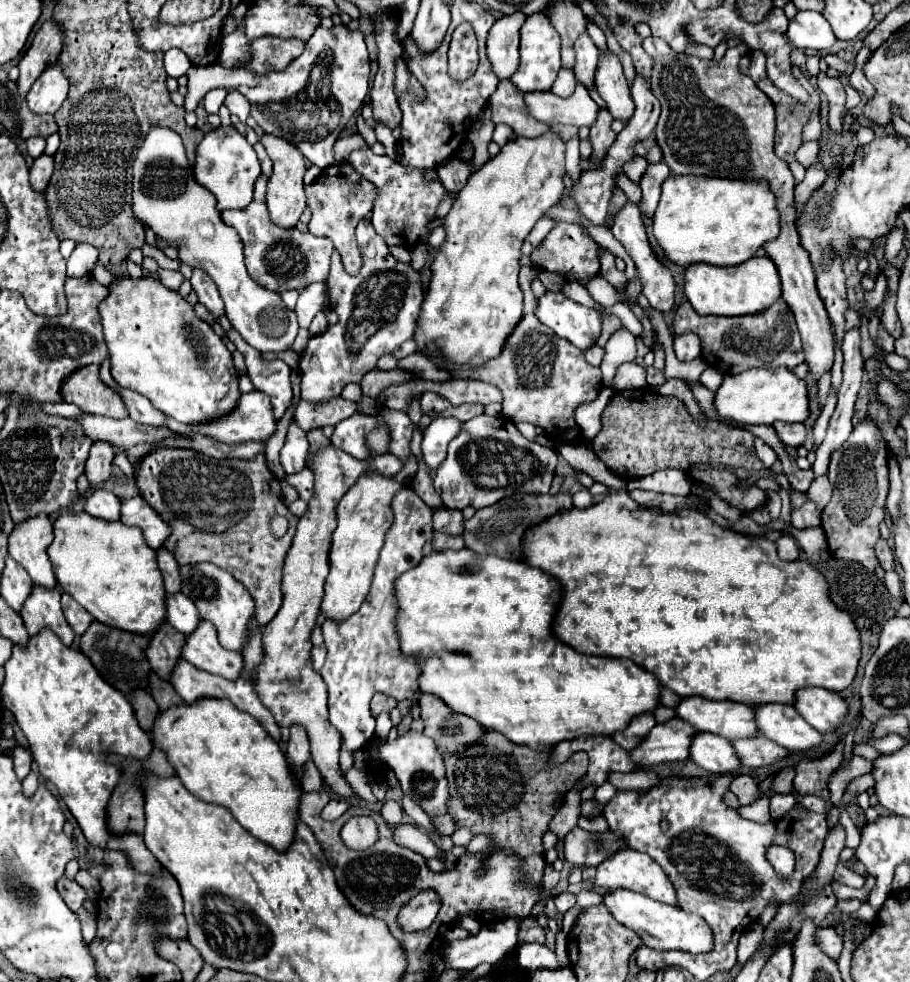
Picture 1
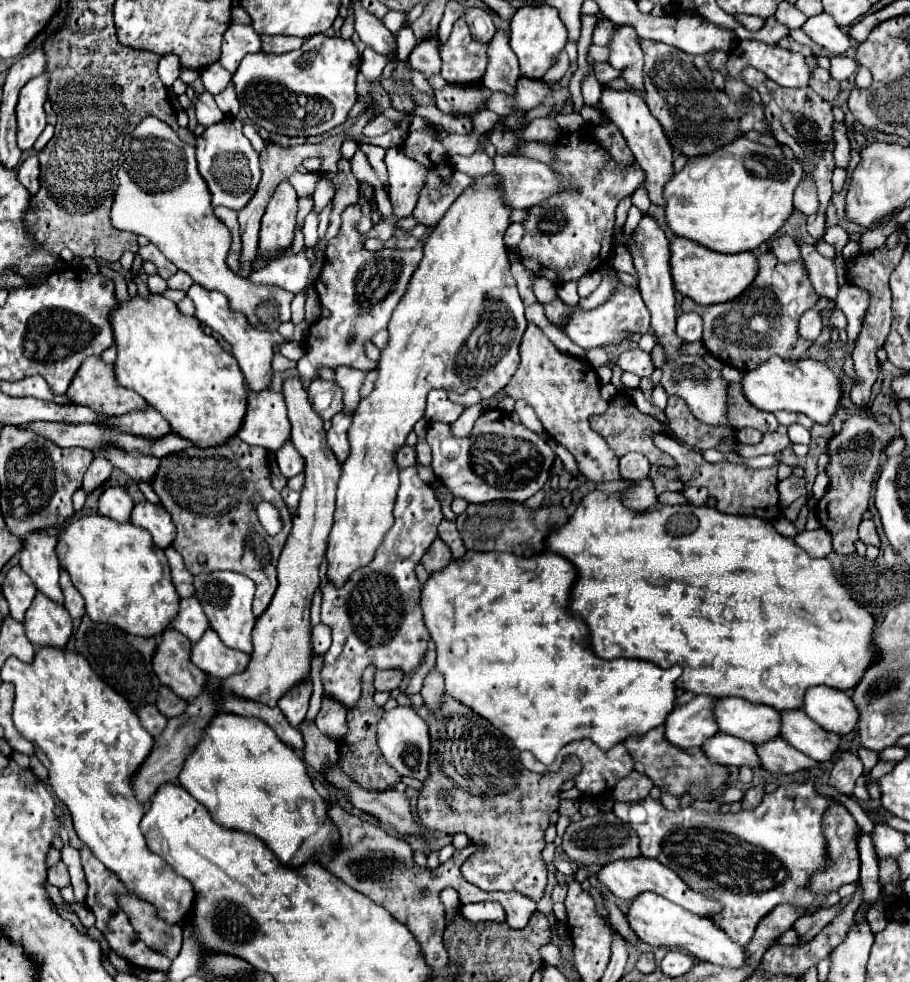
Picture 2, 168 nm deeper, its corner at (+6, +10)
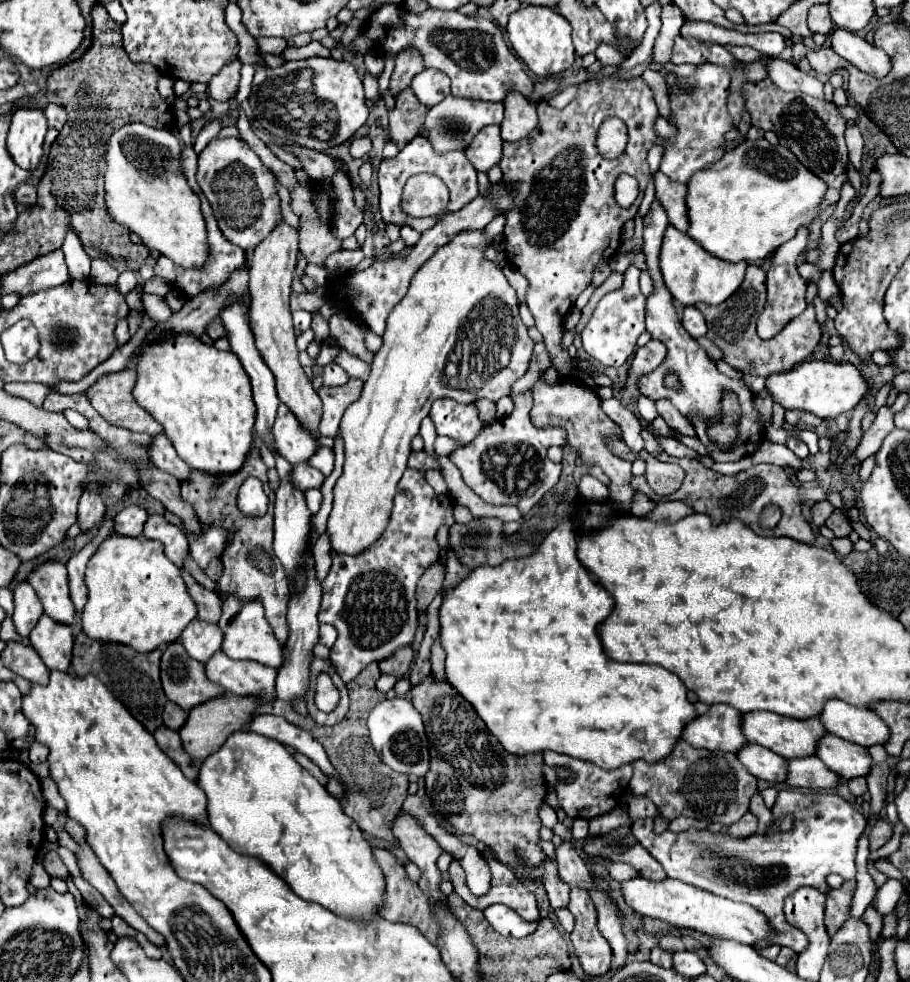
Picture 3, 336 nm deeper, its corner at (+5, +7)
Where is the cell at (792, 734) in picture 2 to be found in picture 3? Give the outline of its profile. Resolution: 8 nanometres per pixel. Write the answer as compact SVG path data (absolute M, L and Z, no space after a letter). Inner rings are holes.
M826 733L816 745L816 755L844 779L852 779L858 775L868 775L872 767L872 757L866 747L856 743L848 743L836 735Z

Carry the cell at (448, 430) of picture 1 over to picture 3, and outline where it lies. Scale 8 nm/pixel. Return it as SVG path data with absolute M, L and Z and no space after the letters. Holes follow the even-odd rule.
M409 467L404 472L398 493L394 497L394 509L390 523L382 537L370 545L364 553L358 557L340 557L336 555L330 567L328 577L322 583L322 605L318 619L320 623L330 623L338 631L338 639L330 649L330 661L340 675L344 683L350 683L368 663L382 661L384 657L392 657L396 649L404 645L412 645L416 629L418 629L418 603L416 603L416 583L426 567L438 561L438 543L436 543L436 531L442 525L452 525L452 505L442 505L442 497L436 495L436 491L428 485L424 475Z

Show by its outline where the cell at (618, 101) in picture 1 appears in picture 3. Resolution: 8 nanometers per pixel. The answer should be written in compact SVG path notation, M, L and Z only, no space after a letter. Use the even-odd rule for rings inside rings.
M656 171L654 187L656 187L656 199L664 205L670 225L676 227L678 231L686 233L686 229L688 229L688 217L686 217L686 205L684 205L686 185L672 181L670 177L664 177L664 173Z

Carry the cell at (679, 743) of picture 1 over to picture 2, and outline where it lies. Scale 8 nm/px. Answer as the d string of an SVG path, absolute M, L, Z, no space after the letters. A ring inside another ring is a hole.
M695 696L685 706L677 706L665 722L667 740L679 748L703 746L705 740L719 732L713 716L713 706L713 696Z

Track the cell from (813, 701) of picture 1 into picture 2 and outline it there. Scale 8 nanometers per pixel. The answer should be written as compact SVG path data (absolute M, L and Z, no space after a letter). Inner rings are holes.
M827 686L807 690L803 710L821 728L841 736L853 732L859 722L859 710L851 696L843 690L831 690Z

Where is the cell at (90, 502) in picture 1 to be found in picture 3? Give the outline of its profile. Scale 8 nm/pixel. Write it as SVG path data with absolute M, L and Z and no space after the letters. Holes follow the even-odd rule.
M124 505L116 515L114 515L114 531L120 535L128 537L138 537L142 535L142 527L146 521L148 513L138 507L138 505Z

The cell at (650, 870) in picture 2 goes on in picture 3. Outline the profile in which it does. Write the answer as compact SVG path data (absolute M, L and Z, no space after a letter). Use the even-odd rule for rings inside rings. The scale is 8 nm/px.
M634 877L620 883L620 891L626 899L626 903L640 915L654 917L660 921L666 921L672 927L688 927L696 929L706 935L716 935L724 939L734 939L744 945L754 945L760 939L766 939L770 935L770 925L766 917L756 911L754 907L746 903L736 903L730 899L724 899L720 895L714 895L706 889L692 887L680 879L660 879L660 881L648 881L644 877Z

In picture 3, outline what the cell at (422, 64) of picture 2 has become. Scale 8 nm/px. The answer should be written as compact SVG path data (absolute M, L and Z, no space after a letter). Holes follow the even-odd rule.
M424 69L412 79L412 89L424 105L432 107L450 95L450 81L446 73L440 73L436 69Z

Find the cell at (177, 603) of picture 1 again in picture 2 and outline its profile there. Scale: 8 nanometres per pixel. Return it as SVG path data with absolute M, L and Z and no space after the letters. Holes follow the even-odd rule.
M185 598L185 600L181 600L181 610L171 626L175 630L179 630L181 634L185 634L191 642L197 642L209 628L209 620L207 620L203 608L199 606L197 598Z

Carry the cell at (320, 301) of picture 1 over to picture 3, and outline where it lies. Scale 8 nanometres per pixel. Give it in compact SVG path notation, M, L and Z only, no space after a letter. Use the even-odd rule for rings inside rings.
M294 311L294 313L292 313L292 319L294 319L296 331L306 331L306 329L310 327L312 315L310 315L308 311Z

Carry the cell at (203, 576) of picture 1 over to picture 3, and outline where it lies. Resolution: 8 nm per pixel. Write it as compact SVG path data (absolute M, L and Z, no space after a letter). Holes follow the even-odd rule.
M224 595L220 597L220 601L222 601L222 615L218 627L224 633L222 651L230 659L252 659L262 665L278 669L282 665L282 645L278 643L272 627L264 619L264 607L260 605L260 599L240 601L240 597L236 595Z

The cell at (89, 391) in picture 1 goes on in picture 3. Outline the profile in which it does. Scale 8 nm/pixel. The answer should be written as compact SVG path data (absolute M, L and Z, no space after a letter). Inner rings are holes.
M130 367L130 369L118 371L118 373L102 375L94 385L90 385L90 387L84 391L84 395L88 397L88 401L92 403L92 407L94 407L110 425L124 427L124 429L130 429L130 431L134 431L134 433L148 433L148 435L158 435L158 433L162 433L162 425L134 401L134 397L132 397L132 387L134 387L134 383L136 383L136 371Z

